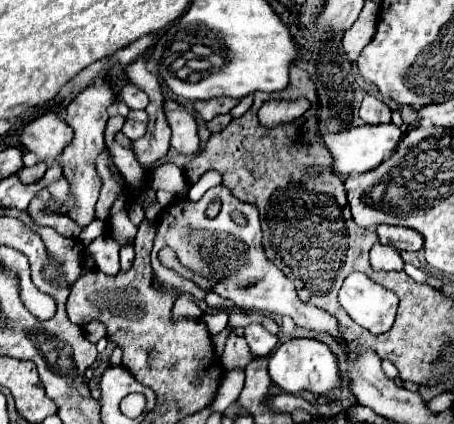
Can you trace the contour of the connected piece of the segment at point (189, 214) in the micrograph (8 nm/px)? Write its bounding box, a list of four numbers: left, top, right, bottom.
[152,185,340,339]

